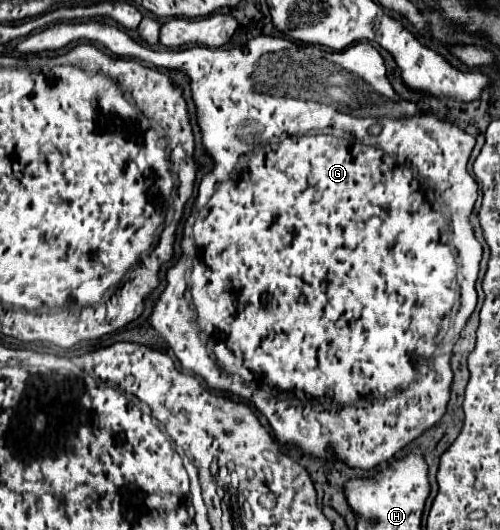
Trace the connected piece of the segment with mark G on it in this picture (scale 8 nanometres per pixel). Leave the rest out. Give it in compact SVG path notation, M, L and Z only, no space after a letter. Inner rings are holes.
M60 22L36 34L26 36L16 46L16 50L20 54L54 52L54 50L66 48L72 42L98 42L104 48L108 48L112 54L116 54L118 58L138 58L152 66L162 66L166 70L182 72L190 80L192 100L196 104L198 128L202 134L202 146L206 154L212 158L212 168L204 172L202 182L198 186L193 211L184 221L181 241L184 254L176 264L172 264L166 270L166 288L156 298L152 306L152 314L148 316L148 324L154 328L154 332L158 332L166 340L170 350L180 360L182 368L192 370L198 376L202 376L208 382L208 386L216 392L226 392L226 394L252 402L256 410L266 416L270 428L274 430L276 440L282 446L292 446L312 460L324 460L324 462L338 460L338 462L344 462L348 468L374 470L376 466L394 458L396 452L400 452L410 442L414 442L422 432L438 424L450 402L450 384L453 381L450 366L452 348L478 302L476 280L478 280L478 268L482 260L482 246L476 240L474 228L470 222L476 196L478 196L478 186L466 170L468 156L476 142L474 136L470 136L468 132L464 132L462 128L458 128L456 124L448 120L436 118L432 112L422 112L414 102L400 98L386 76L384 58L378 54L374 46L364 44L364 42L352 44L340 52L326 52L326 58L330 58L330 62L338 62L338 66L346 66L346 70L350 70L350 74L358 74L362 82L370 82L370 90L374 90L378 98L386 98L386 102L394 102L394 106L398 106L398 114L378 114L378 118L350 118L350 114L338 114L334 106L322 106L322 102L302 102L302 98L286 98L286 94L262 94L262 90L258 90L258 78L254 78L254 70L258 70L258 58L266 58L266 54L270 54L270 58L286 58L286 54L294 50L294 42L286 38L258 36L250 40L246 46L230 48L230 50L222 50L222 48L212 50L204 46L192 46L192 48L176 50L176 52L174 50L156 52L134 42L124 30L116 26L104 26L98 22L78 22L78 24ZM324 128L344 128L344 132L342 134L322 132ZM188 270L190 270L188 284L190 284L190 294L192 294L192 304L196 308L198 324L196 322L192 324L188 304L184 300L184 292L186 292L184 276Z

